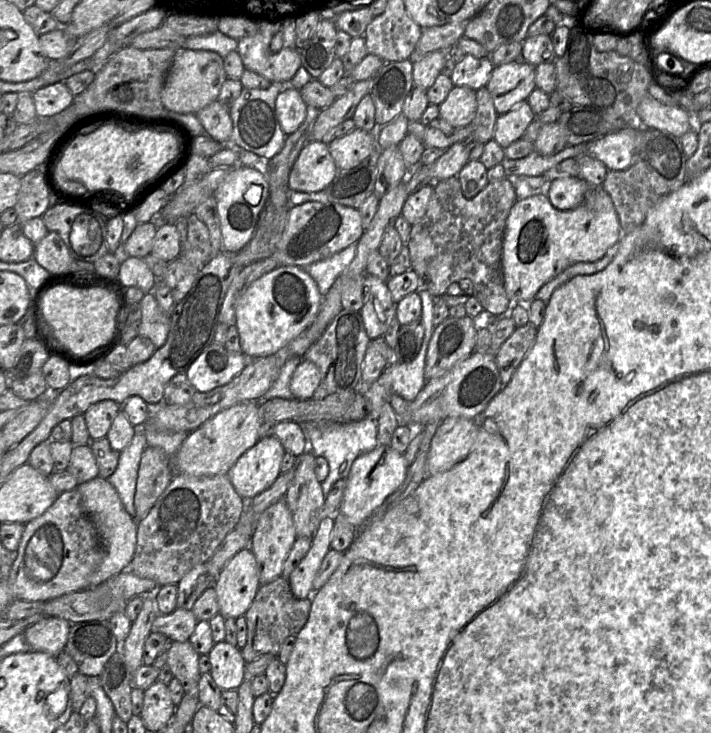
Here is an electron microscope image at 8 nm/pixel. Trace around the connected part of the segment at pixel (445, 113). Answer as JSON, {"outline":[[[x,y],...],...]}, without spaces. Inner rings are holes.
{"outline":[[[454,86],[439,105],[439,117],[454,128],[468,126],[477,111],[476,91],[469,87]]]}

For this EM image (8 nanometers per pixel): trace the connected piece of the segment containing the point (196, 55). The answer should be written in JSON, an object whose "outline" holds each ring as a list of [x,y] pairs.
{"outline":[[[178,48],[161,92],[163,105],[181,114],[196,114],[217,100],[222,84],[227,79],[223,57],[208,50]]]}

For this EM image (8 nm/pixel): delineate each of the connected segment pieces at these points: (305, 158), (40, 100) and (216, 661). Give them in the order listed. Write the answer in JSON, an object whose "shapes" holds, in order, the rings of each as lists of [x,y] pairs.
{"shapes":[[[[311,140],[300,151],[288,177],[290,191],[317,193],[326,188],[338,174],[324,140]]],[[[64,82],[45,86],[32,93],[39,118],[49,118],[62,112],[71,105],[74,97]]],[[[226,641],[215,643],[208,654],[210,675],[221,690],[238,690],[244,681],[246,661],[241,649]]]]}

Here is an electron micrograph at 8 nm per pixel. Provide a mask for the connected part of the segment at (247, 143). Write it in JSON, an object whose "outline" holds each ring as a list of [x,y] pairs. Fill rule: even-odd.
{"outline":[[[271,82],[270,86],[266,89],[243,88],[239,97],[229,107],[233,124],[231,141],[234,144],[264,159],[271,159],[281,151],[286,135],[280,126],[276,114],[275,101],[278,94],[286,86],[292,85],[282,82]]]}

